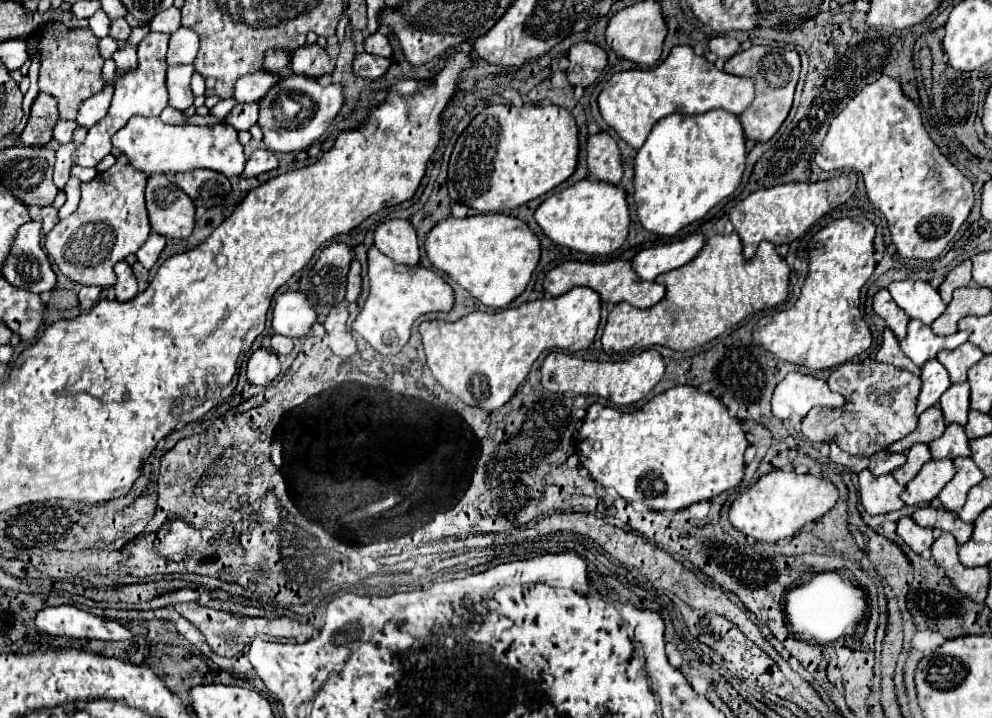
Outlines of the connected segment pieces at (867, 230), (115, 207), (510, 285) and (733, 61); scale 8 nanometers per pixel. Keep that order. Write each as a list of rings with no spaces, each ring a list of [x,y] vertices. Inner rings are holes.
[[[851,218],[835,219],[822,230],[818,230],[810,240],[810,272],[802,286],[802,296],[790,310],[776,312],[772,316],[764,316],[754,326],[754,340],[762,342],[766,350],[776,354],[782,360],[790,360],[794,364],[806,366],[808,370],[824,370],[852,360],[862,354],[872,344],[872,332],[864,322],[858,306],[860,306],[860,290],[868,282],[874,272],[874,234],[876,226],[865,219],[862,223]]]
[[[122,154],[118,156],[118,162],[110,170],[100,172],[90,182],[82,182],[82,200],[80,200],[78,210],[66,220],[60,220],[46,234],[46,252],[50,258],[54,258],[54,262],[58,264],[64,276],[84,286],[114,286],[116,284],[114,264],[124,260],[128,254],[134,254],[146,242],[152,230],[146,204],[144,204],[146,180],[148,180],[146,174],[138,174],[138,170],[134,170],[134,166],[130,166],[130,160]]]
[[[494,212],[438,222],[426,238],[426,252],[438,270],[446,272],[482,304],[506,308],[526,290],[540,260],[540,240],[520,218]]]
[[[752,46],[748,50],[742,50],[734,54],[734,58],[728,58],[724,64],[724,72],[728,74],[740,74],[740,76],[750,76],[756,80],[756,98],[754,102],[742,112],[740,122],[744,128],[744,134],[748,140],[756,142],[768,142],[782,122],[786,120],[792,100],[794,100],[794,90],[798,84],[800,76],[800,56],[792,48],[772,48],[772,46]]]

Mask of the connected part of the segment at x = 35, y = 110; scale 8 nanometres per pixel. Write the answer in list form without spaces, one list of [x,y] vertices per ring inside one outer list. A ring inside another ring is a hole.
[[[40,94],[32,104],[30,120],[20,134],[22,146],[46,146],[52,140],[52,130],[58,122],[58,104],[50,94]]]

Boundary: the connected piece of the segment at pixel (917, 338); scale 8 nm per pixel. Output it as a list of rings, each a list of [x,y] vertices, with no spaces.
[[[912,320],[908,324],[908,336],[900,342],[902,352],[916,364],[924,366],[926,360],[934,358],[940,350],[954,350],[968,340],[968,330],[958,330],[950,336],[938,336],[932,332],[930,326],[922,324],[920,320]]]

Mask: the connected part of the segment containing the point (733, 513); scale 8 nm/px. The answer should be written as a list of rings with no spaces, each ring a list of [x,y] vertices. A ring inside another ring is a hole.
[[[772,470],[764,474],[748,492],[740,494],[730,508],[730,522],[734,528],[756,540],[778,542],[792,538],[804,524],[822,518],[838,502],[838,488],[820,476]]]

